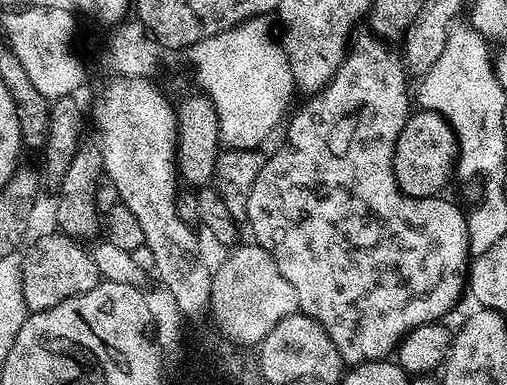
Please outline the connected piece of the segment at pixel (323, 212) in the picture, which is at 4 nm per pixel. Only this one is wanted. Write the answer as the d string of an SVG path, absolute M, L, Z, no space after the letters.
M365 30L355 31L344 62L340 66L340 70L336 70L336 74L333 78L328 81L325 88L321 88L319 92L313 93L309 97L310 100L294 117L289 117L288 123L285 125L286 128L286 144L282 144L278 149L275 150L274 156L272 155L267 159L264 170L260 170L260 178L256 178L256 186L252 186L252 194L248 194L248 214L246 215L245 223L250 224L250 232L252 235L253 243L259 244L264 250L268 250L268 254L276 262L276 266L280 266L280 274L284 274L284 278L288 283L292 285L292 290L296 290L296 298L298 299L299 309L304 313L305 316L310 316L316 322L320 322L320 326L328 334L328 338L332 338L332 342L336 346L336 350L340 350L340 358L342 359L343 365L353 366L355 364L363 364L366 360L385 360L397 349L398 343L404 339L416 326L424 326L425 324L436 324L439 323L454 307L458 304L458 299L461 298L462 292L464 296L464 289L468 284L468 269L470 261L472 259L470 254L470 243L468 242L468 228L466 226L467 215L461 212L456 205L450 200L442 200L438 196L425 196L424 198L412 198L408 194L404 194L400 190L400 186L396 182L394 177L394 147L396 146L396 138L400 138L400 130L404 126L406 117L410 115L412 111L412 92L406 89L406 76L408 77L407 69L404 67L403 61L394 52L389 52L387 45L383 43L381 39L375 37L373 31Z

